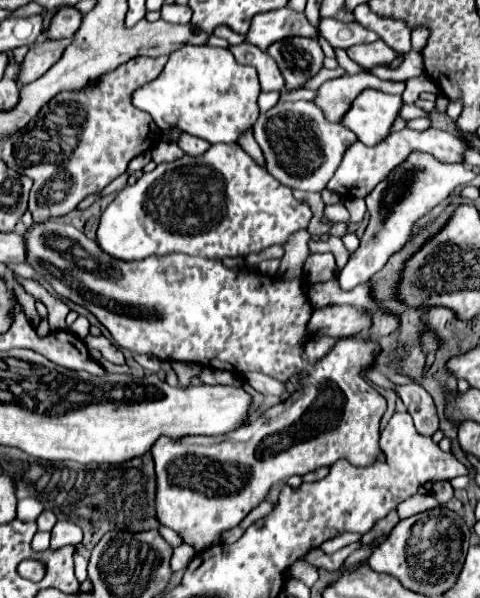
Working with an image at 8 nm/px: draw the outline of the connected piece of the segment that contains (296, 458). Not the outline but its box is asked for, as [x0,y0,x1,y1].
[150,334,386,554]

